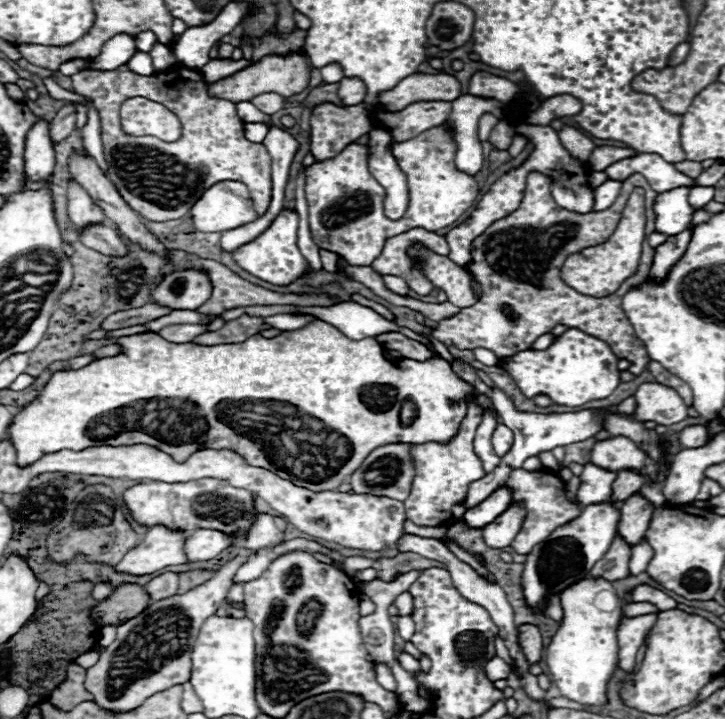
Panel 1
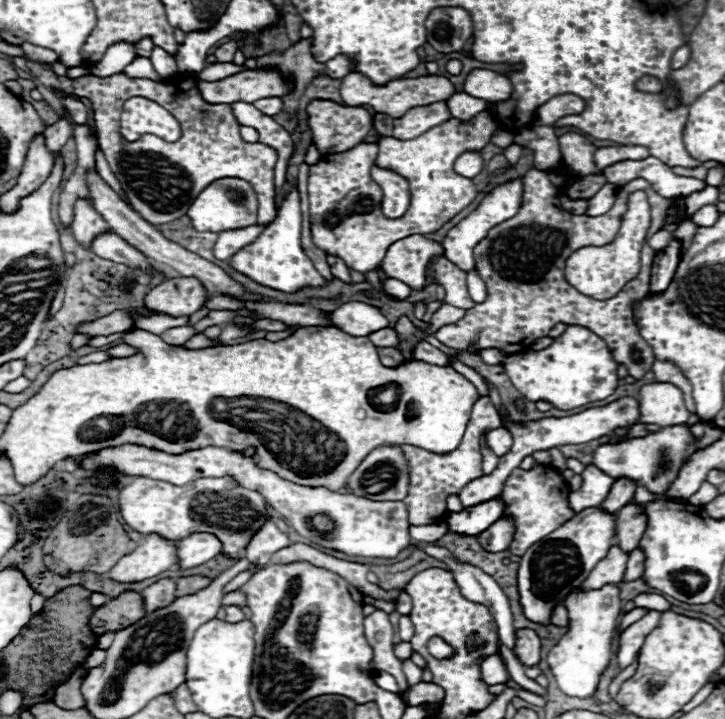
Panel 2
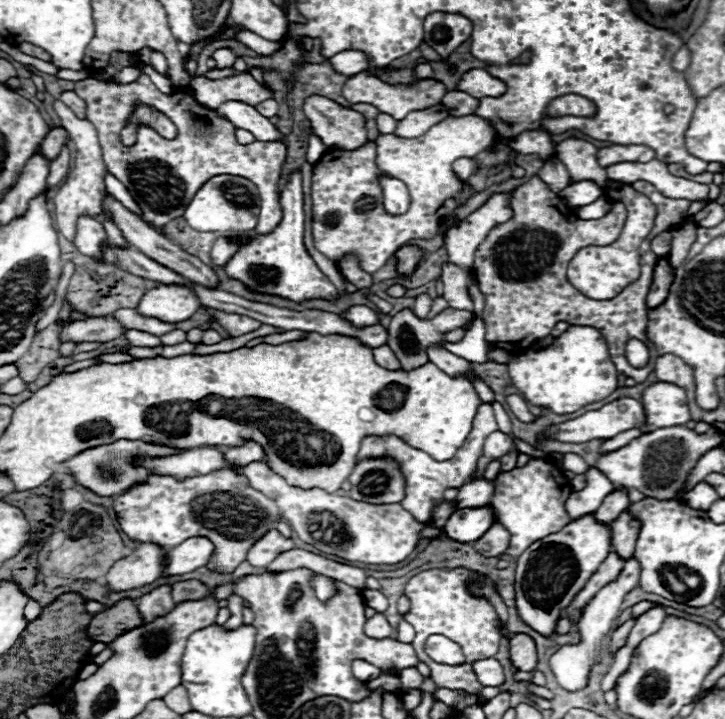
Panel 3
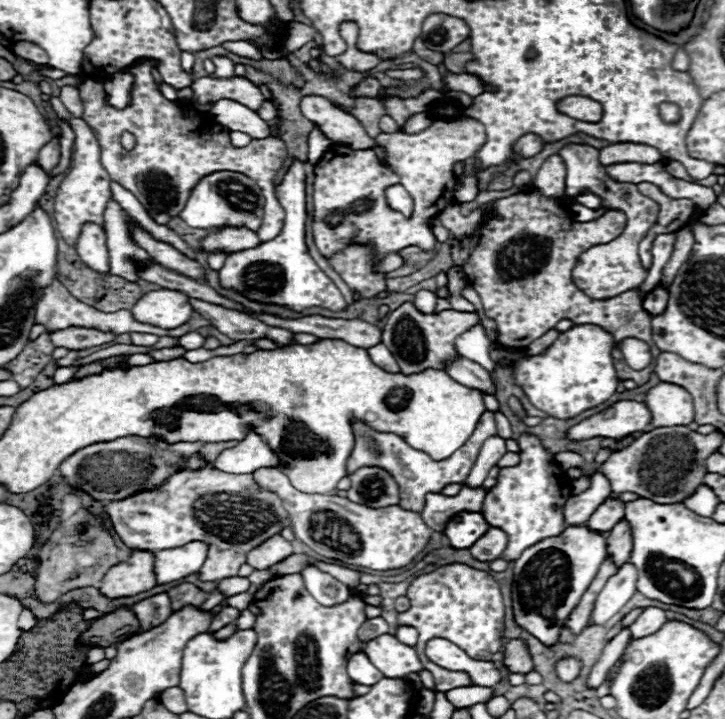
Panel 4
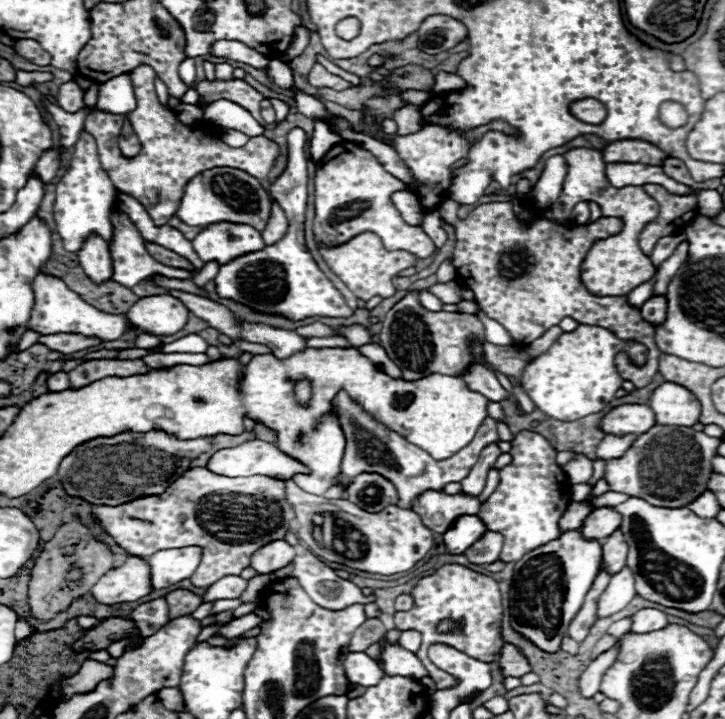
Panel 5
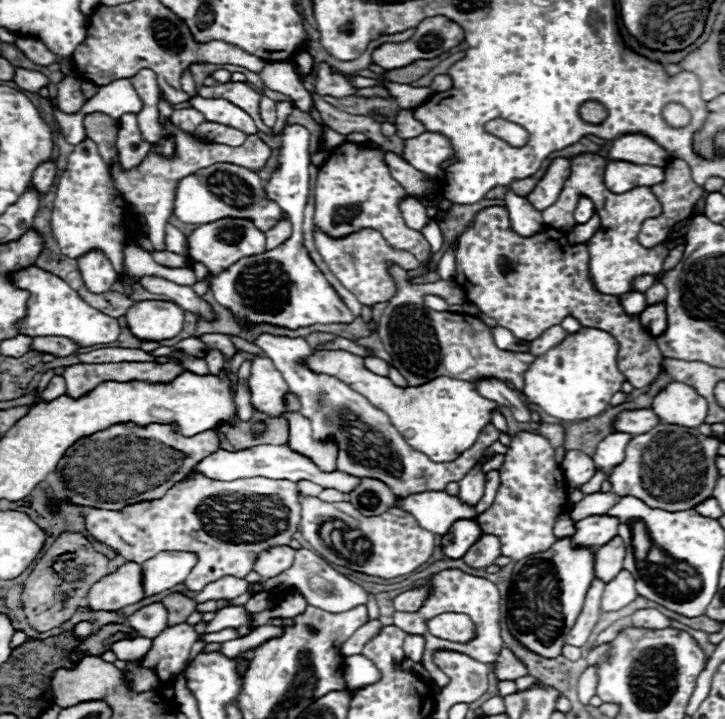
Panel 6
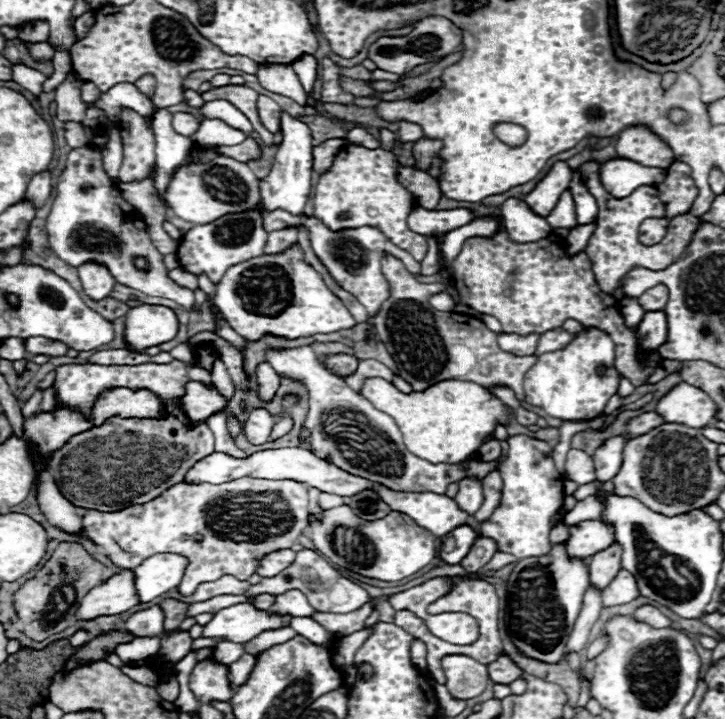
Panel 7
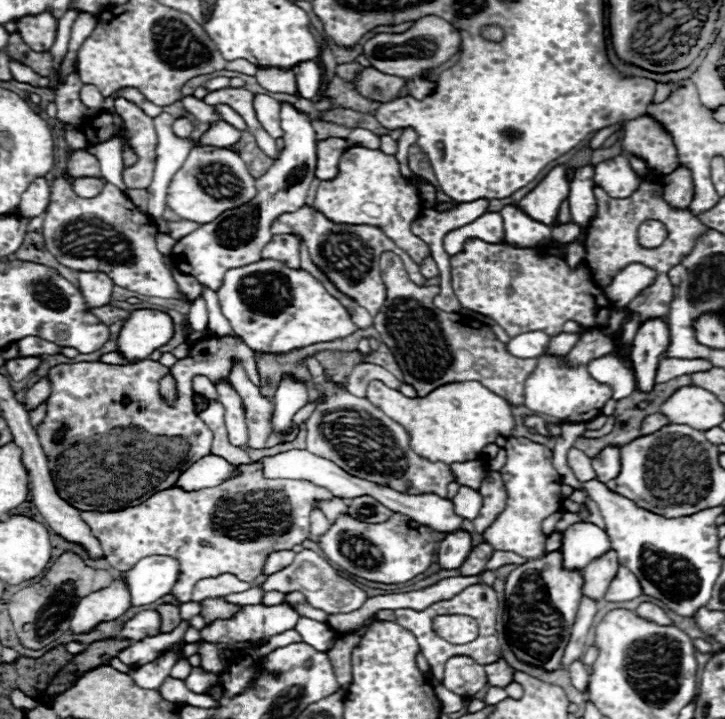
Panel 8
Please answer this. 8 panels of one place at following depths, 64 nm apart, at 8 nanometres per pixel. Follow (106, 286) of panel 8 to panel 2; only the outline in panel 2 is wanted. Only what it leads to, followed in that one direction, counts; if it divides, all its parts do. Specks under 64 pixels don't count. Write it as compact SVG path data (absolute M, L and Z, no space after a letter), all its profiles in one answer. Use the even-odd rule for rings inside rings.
M76 202L72 234L82 248L88 250L92 240L96 236L104 234L106 230L108 230L108 224L104 222L104 218L100 218L100 214L94 210L94 206L90 206L88 202Z

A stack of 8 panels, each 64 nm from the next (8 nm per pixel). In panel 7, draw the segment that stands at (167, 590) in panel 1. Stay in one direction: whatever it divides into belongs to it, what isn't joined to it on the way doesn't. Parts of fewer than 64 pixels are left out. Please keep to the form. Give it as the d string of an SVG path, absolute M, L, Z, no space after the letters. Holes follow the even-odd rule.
M152 606L148 610L140 610L140 612L132 614L124 622L124 630L134 634L136 638L160 636L160 634L164 634L164 626L162 624L164 624L164 614L162 614L160 606Z

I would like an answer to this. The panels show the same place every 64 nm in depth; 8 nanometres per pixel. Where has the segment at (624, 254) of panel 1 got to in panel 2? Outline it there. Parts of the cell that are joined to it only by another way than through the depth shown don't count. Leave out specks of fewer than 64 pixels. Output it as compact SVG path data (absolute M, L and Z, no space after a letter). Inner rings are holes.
M632 192L628 196L628 210L622 220L622 228L614 242L606 246L587 246L573 252L566 262L566 280L572 284L580 294L596 298L596 300L608 300L616 296L630 280L634 280L640 272L640 250L646 240L650 228L650 204L644 192Z

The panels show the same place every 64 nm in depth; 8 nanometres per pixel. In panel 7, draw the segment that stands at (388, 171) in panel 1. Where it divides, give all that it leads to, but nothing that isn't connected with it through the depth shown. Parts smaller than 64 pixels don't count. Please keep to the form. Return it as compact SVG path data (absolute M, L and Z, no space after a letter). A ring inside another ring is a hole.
M416 206L408 216L408 226L412 232L422 236L438 236L438 242L442 242L442 236L454 228L460 228L474 220L474 214L466 208L456 210L444 210L444 212L432 212Z

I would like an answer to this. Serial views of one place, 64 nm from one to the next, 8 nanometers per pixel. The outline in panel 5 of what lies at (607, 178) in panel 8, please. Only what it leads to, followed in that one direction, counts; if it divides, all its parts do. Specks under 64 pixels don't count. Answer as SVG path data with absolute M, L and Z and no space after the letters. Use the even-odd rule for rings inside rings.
M606 164L606 178L614 188L624 186L644 186L644 184L660 184L674 194L688 194L690 188L674 182L662 170L662 166L644 166L644 164Z

